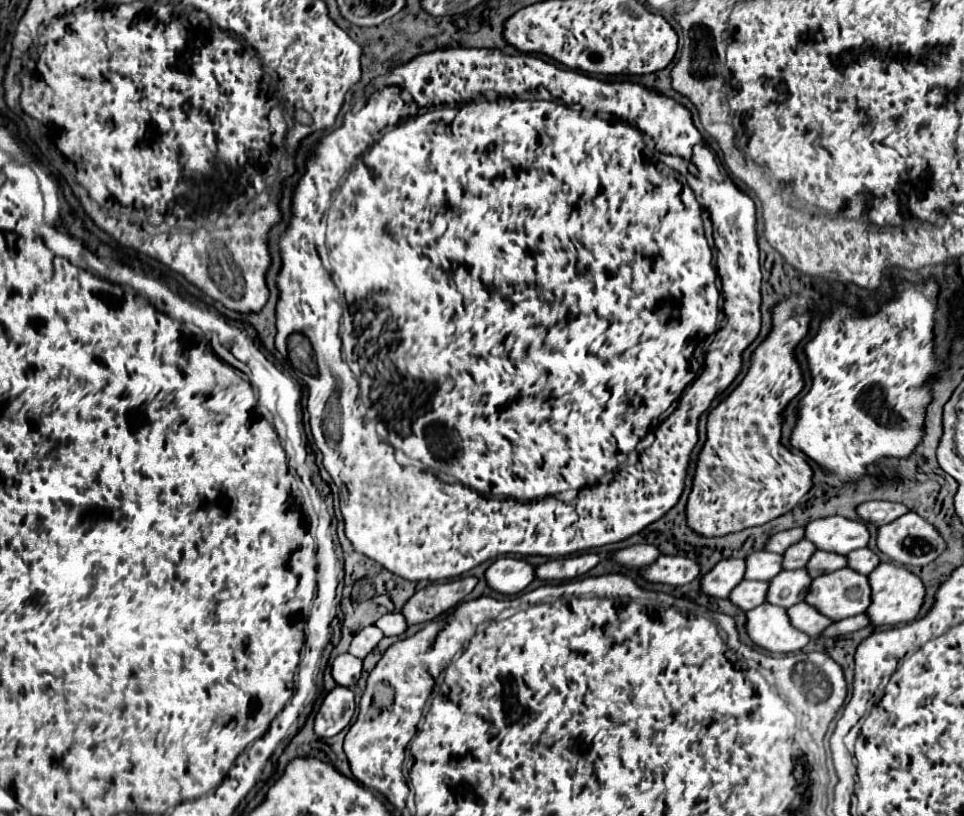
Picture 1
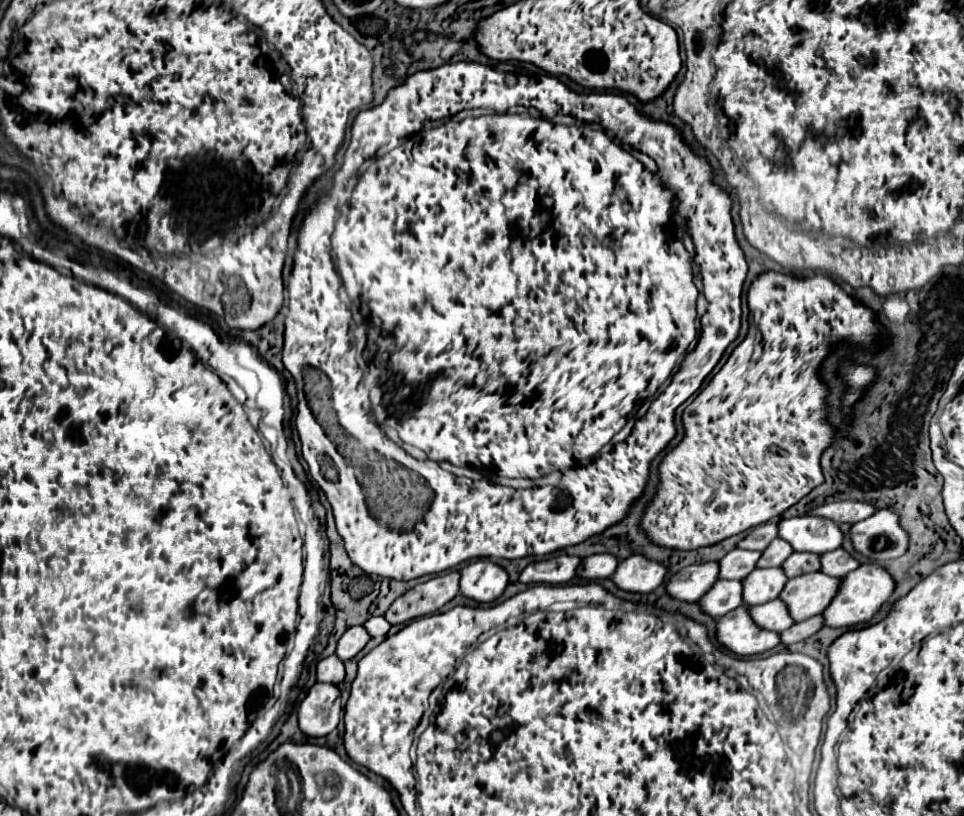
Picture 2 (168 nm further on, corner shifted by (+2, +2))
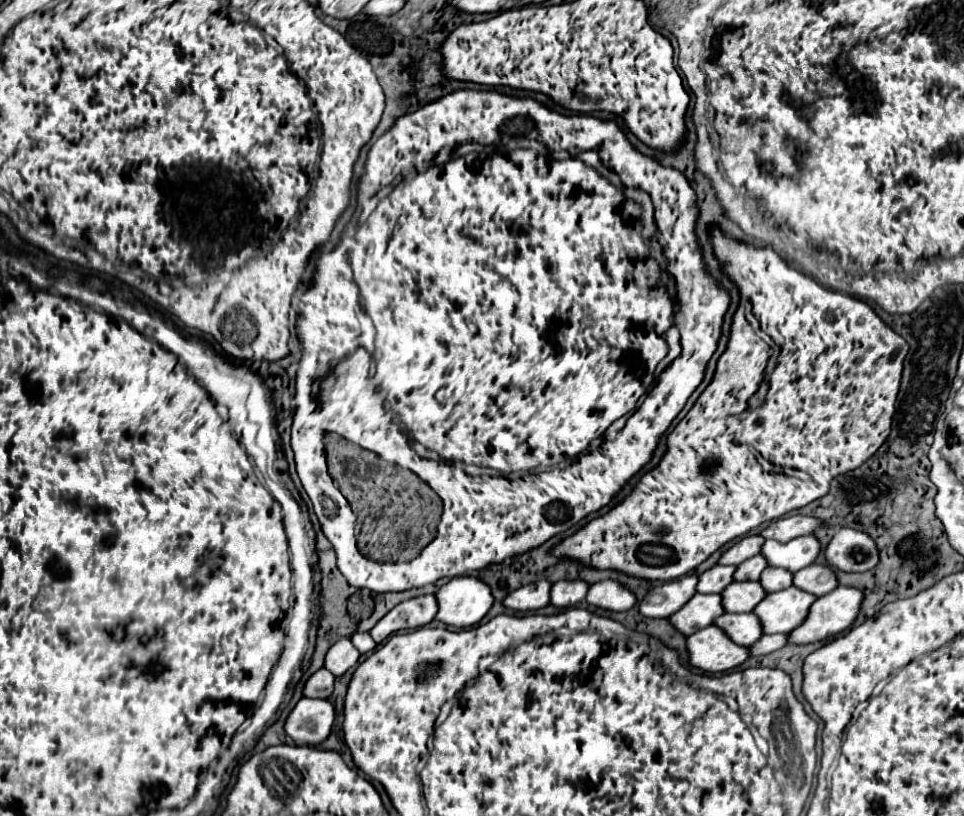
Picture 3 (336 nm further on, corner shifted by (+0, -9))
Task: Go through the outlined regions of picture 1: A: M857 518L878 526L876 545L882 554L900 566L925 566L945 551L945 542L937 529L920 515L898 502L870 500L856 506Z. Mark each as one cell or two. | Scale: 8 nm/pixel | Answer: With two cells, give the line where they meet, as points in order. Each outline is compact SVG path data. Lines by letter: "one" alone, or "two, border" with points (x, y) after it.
A: two, border (910, 512), (904, 512), (878, 526)

